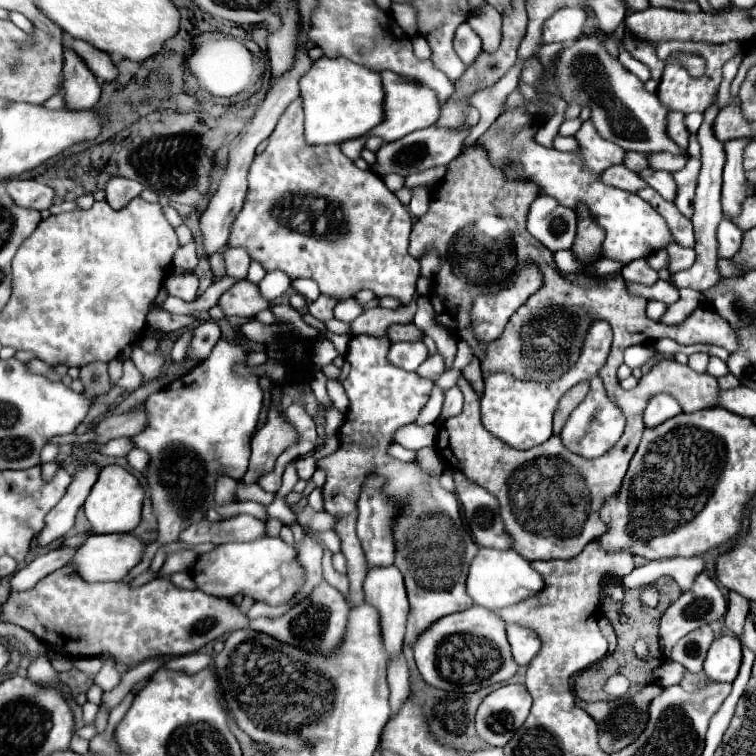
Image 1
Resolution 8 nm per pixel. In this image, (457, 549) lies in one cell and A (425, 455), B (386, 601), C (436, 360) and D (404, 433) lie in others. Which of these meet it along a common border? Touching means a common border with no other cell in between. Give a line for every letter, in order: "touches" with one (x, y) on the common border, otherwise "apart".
A: touches (423, 470)
B: touches (407, 598)
C: touches (424, 377)
D: touches (398, 428)

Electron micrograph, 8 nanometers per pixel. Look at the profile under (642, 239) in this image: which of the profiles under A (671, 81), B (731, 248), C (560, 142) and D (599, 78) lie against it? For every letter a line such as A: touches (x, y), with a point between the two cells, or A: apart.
A: apart
B: apart
C: touches (568, 151)
D: touches (606, 138)

